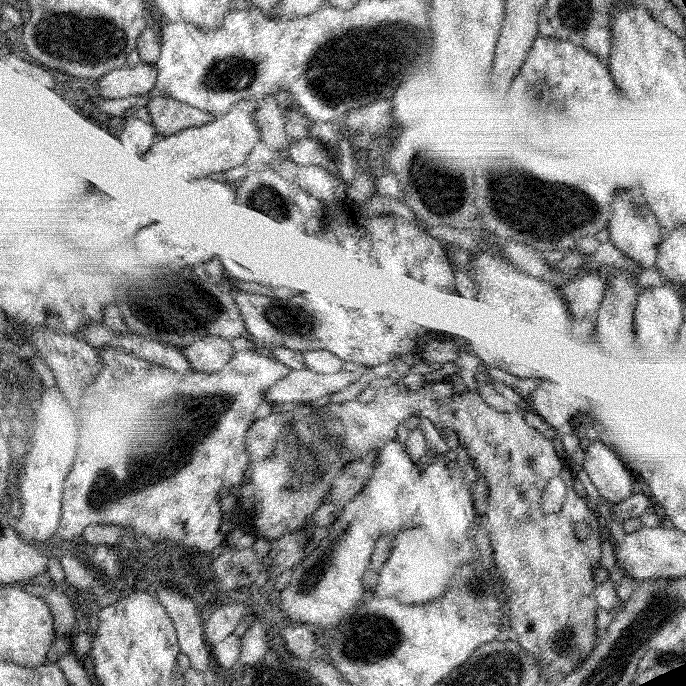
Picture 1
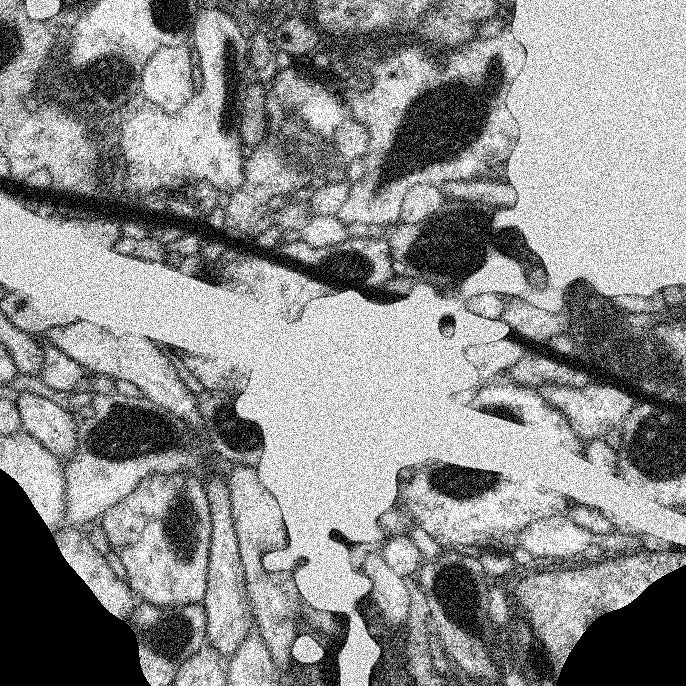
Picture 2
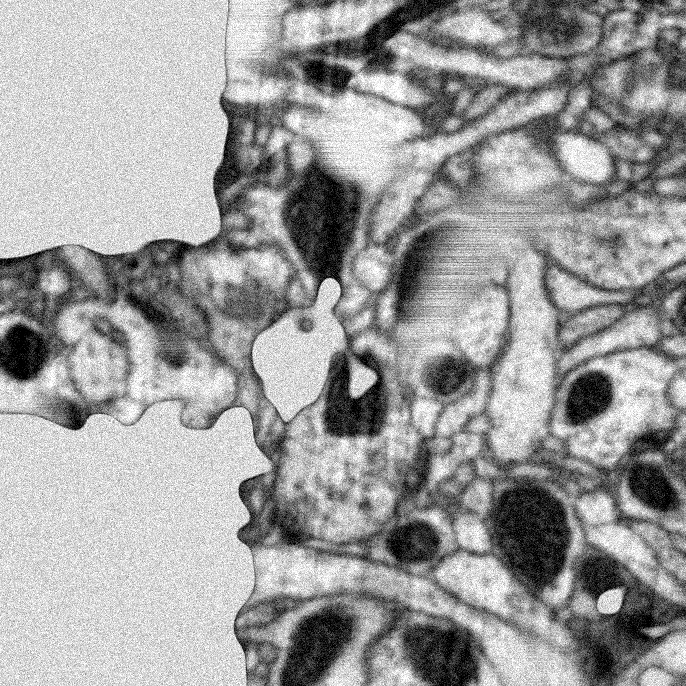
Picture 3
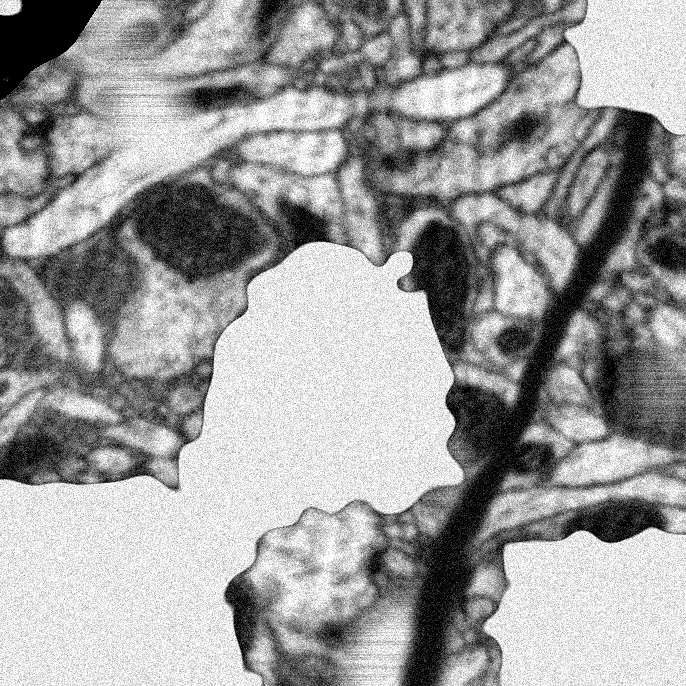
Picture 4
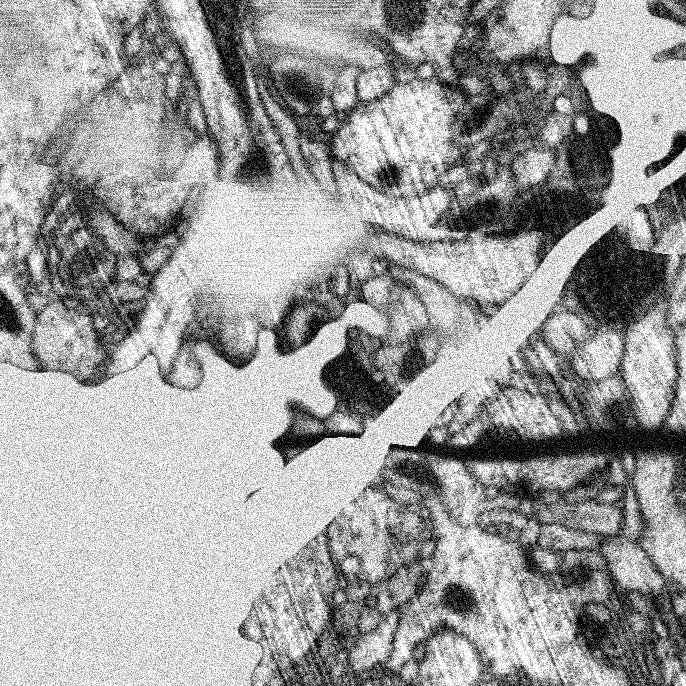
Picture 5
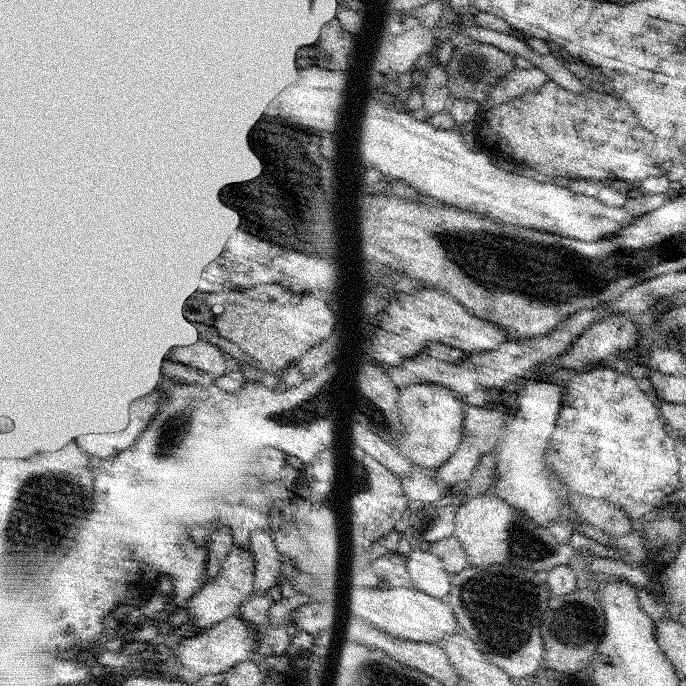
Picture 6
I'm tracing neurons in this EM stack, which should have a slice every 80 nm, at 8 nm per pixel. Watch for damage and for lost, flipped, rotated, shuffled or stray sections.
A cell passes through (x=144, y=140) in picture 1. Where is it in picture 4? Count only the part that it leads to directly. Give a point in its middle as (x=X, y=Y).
(x=532, y=195)

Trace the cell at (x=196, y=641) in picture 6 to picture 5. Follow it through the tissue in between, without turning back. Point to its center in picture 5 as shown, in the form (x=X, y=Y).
(x=666, y=536)

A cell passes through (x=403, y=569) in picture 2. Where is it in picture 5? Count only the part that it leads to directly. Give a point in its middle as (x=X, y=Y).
(x=532, y=167)

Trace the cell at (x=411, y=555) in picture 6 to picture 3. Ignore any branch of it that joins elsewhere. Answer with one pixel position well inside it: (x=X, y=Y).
(x=473, y=535)

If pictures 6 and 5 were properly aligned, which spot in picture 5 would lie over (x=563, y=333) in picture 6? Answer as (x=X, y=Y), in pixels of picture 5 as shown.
(x=302, y=173)

